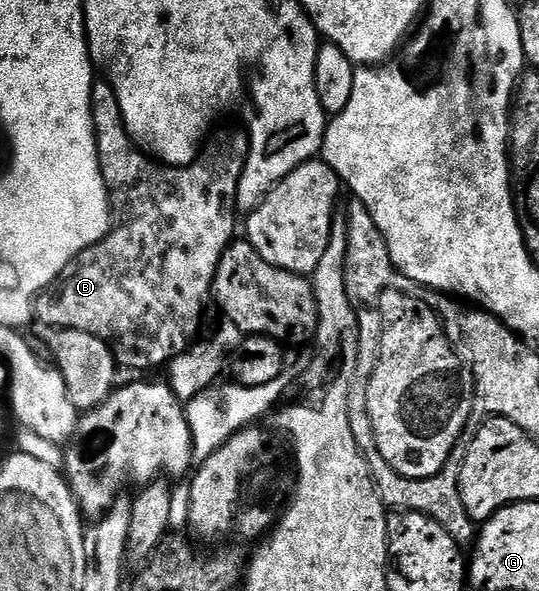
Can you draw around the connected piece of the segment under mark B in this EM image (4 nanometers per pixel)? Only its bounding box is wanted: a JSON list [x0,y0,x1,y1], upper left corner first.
[34,81,250,370]

